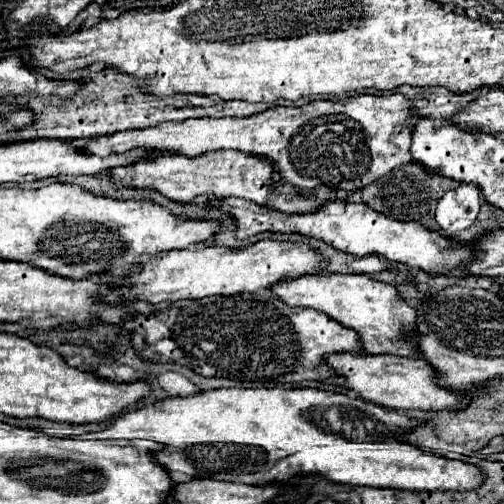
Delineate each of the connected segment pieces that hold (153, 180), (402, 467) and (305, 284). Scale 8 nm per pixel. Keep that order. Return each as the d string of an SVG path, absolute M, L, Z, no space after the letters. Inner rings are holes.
M234 150L208 152L198 158L186 158L186 156L174 156L174 154L154 156L148 160L134 162L126 168L124 166L112 168L108 172L108 176L110 176L110 184L116 190L122 190L122 188L156 190L174 202L194 202L200 196L202 196L202 200L208 196L216 196L216 198L236 196L236 198L244 198L244 200L256 202L260 206L270 206L274 210L288 212L288 214L312 212L322 204L316 196L304 198L294 190L294 186L274 180L276 172L268 160L250 156L250 154L242 154L242 152L234 152ZM272 184L274 184L274 188L272 188Z
M220 388L220 390L206 390L206 392L198 392L194 396L174 396L174 398L164 398L158 400L154 404L130 410L126 414L122 414L120 418L116 418L114 424L110 424L104 430L98 432L84 432L80 438L124 438L124 440L134 440L134 438L144 438L144 440L154 440L158 444L164 446L164 450L160 450L158 454L154 454L156 462L160 462L160 466L164 466L170 472L184 472L188 476L198 476L198 478L214 478L214 480L228 480L228 482L242 482L242 484L254 484L254 486L264 486L268 482L272 482L272 478L276 474L322 474L334 482L340 484L350 484L350 486L372 486L372 488L396 488L396 490L472 490L476 486L482 484L484 476L480 472L478 466L468 464L468 462L460 462L460 460L446 460L442 456L432 456L426 452L420 452L416 446L408 444L404 440L406 432L410 432L410 428L414 428L418 424L416 418L410 418L406 414L398 414L398 412L390 412L382 406L376 406L372 402L366 402L362 398L350 398L346 394L336 394L336 392L324 392L324 390L316 390L316 388Z
M306 274L290 280L284 278L270 290L288 306L320 310L340 324L356 330L368 354L418 356L418 350L412 344L416 310L396 294L392 284L378 282L366 274Z

